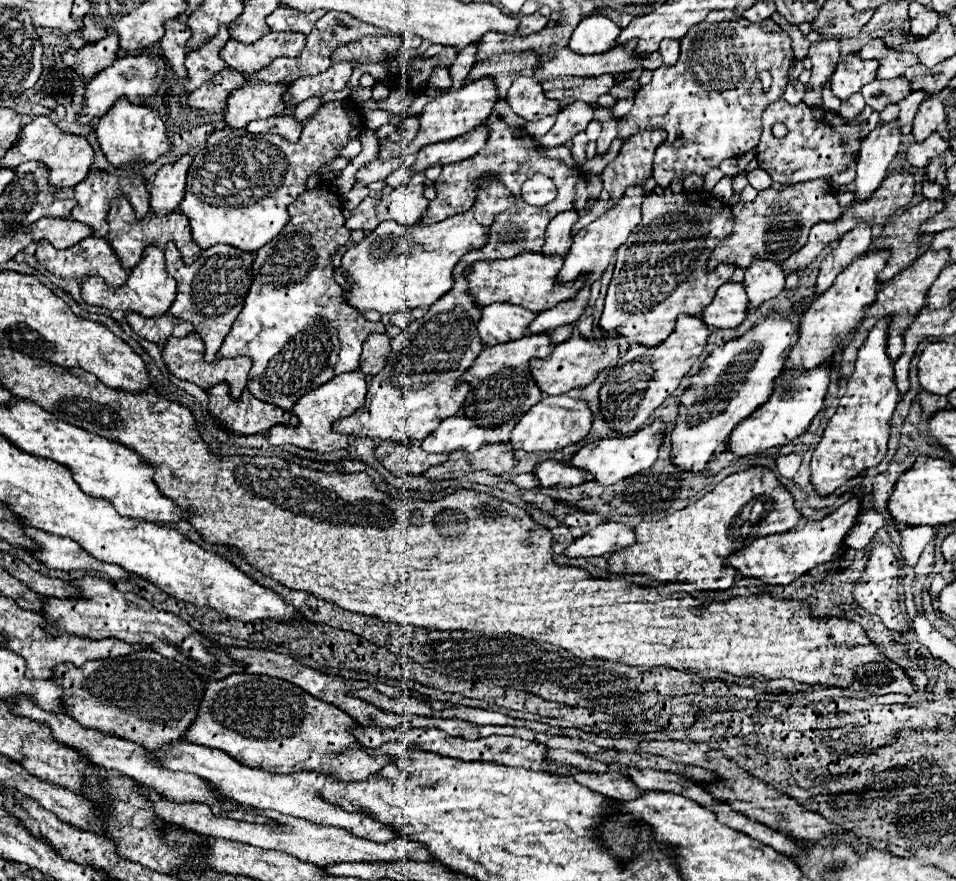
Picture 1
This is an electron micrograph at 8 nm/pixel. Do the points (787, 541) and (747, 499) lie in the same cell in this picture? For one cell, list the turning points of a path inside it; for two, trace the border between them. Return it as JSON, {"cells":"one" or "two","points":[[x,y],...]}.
{"cells":"two","points":[[738,578],[739,572],[737,568],[726,564],[728,556],[743,548],[746,544],[750,544],[754,538],[787,532],[803,520]]}

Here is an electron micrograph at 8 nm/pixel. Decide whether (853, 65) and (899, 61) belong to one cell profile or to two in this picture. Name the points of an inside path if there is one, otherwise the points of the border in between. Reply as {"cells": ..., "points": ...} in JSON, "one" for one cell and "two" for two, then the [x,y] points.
{"cells":"two","points":[[859,53],[863,59],[876,59],[880,61],[880,65],[877,71],[877,79]]}

